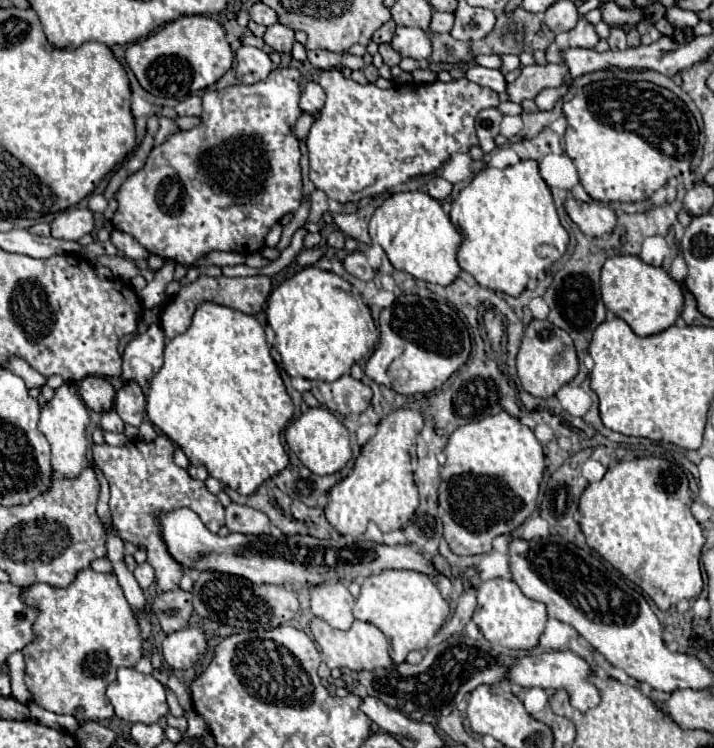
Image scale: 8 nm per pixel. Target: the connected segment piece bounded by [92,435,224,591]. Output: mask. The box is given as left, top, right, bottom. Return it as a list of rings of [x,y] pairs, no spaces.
[[[158,435],[154,441],[128,441],[120,447],[112,447],[108,443],[102,443],[102,445],[92,445],[92,457],[94,457],[94,463],[98,465],[98,469],[104,473],[104,477],[108,479],[110,483],[110,513],[112,513],[112,519],[114,519],[114,529],[118,531],[118,537],[122,541],[128,541],[128,543],[134,543],[136,547],[144,547],[148,551],[148,563],[154,567],[156,571],[156,589],[158,591],[172,591],[172,589],[178,589],[178,583],[184,575],[184,567],[168,553],[166,549],[166,543],[162,539],[162,515],[174,511],[174,509],[180,509],[180,507],[188,507],[192,509],[194,513],[198,513],[198,517],[202,519],[202,523],[212,531],[212,533],[218,533],[218,529],[224,525],[224,507],[222,503],[218,501],[216,495],[212,495],[204,481],[198,481],[198,479],[192,479],[188,475],[186,469],[178,467],[174,463],[174,443],[166,437],[166,435]]]

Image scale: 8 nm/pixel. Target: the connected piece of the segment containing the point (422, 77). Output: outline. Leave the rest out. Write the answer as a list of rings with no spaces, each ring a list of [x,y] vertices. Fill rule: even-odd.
[[[418,69],[411,74],[414,82],[418,85],[432,83],[437,80],[437,74],[429,70]]]

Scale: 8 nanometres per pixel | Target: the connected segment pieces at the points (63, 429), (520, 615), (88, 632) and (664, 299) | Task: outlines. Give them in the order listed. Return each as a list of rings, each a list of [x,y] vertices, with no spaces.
[[[64,383],[60,389],[56,389],[56,395],[52,401],[48,401],[40,411],[38,429],[46,435],[48,443],[52,445],[52,473],[58,477],[78,477],[88,467],[88,439],[86,439],[86,427],[90,425],[88,409],[84,401],[80,399],[74,385]]]
[[[488,579],[476,587],[478,607],[474,611],[472,621],[478,625],[480,633],[496,645],[510,647],[510,649],[524,649],[530,651],[538,645],[540,635],[544,633],[546,625],[546,605],[528,599],[520,587],[510,579]]]
[[[90,567],[82,569],[76,579],[68,587],[52,587],[46,583],[32,583],[22,587],[20,591],[22,601],[28,607],[38,611],[34,621],[34,641],[28,643],[24,651],[26,659],[26,687],[34,695],[34,701],[58,715],[72,715],[78,721],[96,721],[96,719],[110,719],[114,709],[110,707],[106,687],[110,681],[116,679],[118,667],[134,667],[142,657],[142,637],[138,629],[138,621],[124,597],[118,579],[114,573],[96,573]]]
[[[618,255],[604,263],[600,273],[600,293],[606,309],[624,319],[638,337],[648,337],[672,327],[682,313],[684,303],[680,285],[662,267],[646,265],[636,255]]]

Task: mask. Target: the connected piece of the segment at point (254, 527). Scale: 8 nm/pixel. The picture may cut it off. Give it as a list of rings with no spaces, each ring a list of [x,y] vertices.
[[[230,503],[226,507],[226,527],[232,533],[242,535],[268,535],[270,533],[270,519],[252,507]]]

